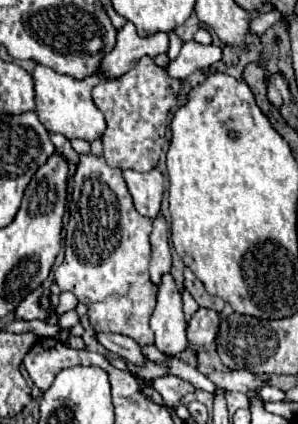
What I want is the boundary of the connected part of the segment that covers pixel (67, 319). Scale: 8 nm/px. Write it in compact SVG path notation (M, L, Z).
M69 310L69 312L65 312L65 314L61 314L59 316L59 324L61 324L61 328L63 328L63 334L61 334L61 338L65 340L65 338L69 338L69 334L67 334L67 330L71 328L71 326L75 326L79 322L79 316L77 316L77 312L75 310Z

